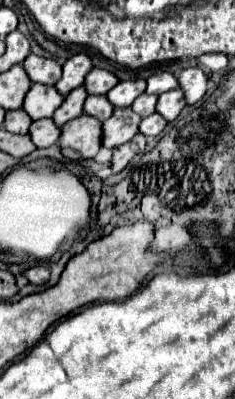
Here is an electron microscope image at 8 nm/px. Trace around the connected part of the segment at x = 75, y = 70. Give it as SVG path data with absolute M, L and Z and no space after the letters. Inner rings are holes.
M75 54L75 56L71 56L65 64L63 64L63 76L61 76L61 80L55 84L55 88L59 90L59 94L69 94L73 88L77 88L77 86L81 86L83 84L83 80L85 80L85 76L87 76L87 72L91 70L93 66L91 66L91 60L89 60L89 56L87 54Z

